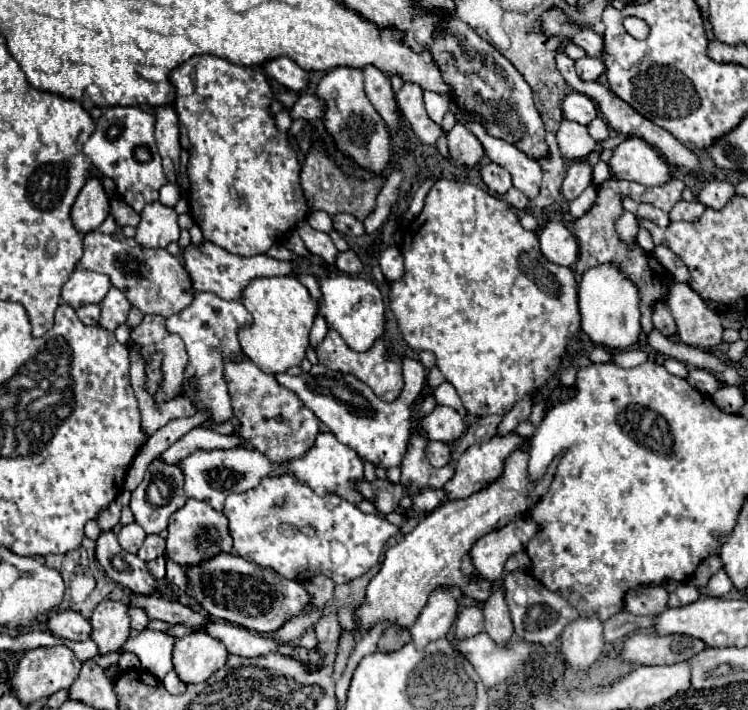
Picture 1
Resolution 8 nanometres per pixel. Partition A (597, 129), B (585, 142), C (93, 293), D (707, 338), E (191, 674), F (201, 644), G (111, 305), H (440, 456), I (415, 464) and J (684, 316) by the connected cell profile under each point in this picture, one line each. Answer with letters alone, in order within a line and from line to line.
A
B
C
D J
E F
G
H
I

